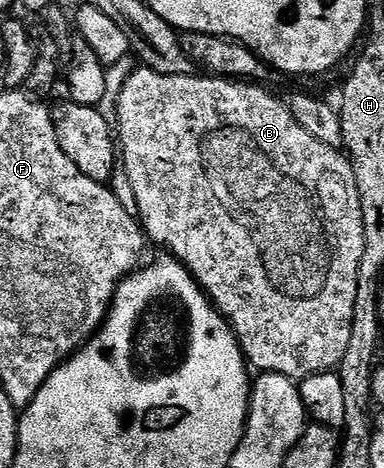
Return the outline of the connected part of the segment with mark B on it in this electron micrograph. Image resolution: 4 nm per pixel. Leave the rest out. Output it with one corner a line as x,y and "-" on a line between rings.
139,66
132,72
131,77
125,82
121,90
121,98
117,106
119,122
117,125
117,144
121,149
121,168
126,172
129,182
133,182
133,194
137,194
137,206
139,207
138,219
141,227
150,243
164,244
166,251
181,261
191,271
195,280
203,287
204,292
210,298
215,309
227,319
231,329
235,332
239,344
243,347
243,354
247,357
248,365
260,373
276,372
282,376
290,376
292,380
301,382
307,376
316,376
319,372
330,372
338,369
341,358
345,358
345,346
349,346
349,330
353,326
353,302
357,302
357,270
361,266
361,254
365,250
365,226
361,218
361,198
357,198
357,182
353,182
353,170
346,155
338,148
330,148
324,142
313,138
312,134
306,132
297,124
293,114
282,99
270,96
260,85
255,82
236,82
226,78
216,78
210,74
192,74
189,76
163,76
155,73
151,68

